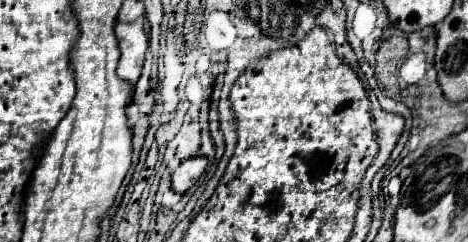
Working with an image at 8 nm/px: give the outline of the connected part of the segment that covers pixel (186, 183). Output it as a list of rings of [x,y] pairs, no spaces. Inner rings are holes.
[[[193,157],[193,159],[187,159],[183,161],[171,175],[171,185],[177,193],[185,193],[189,187],[193,187],[201,175],[205,173],[205,167],[207,167],[209,159],[207,157]]]

